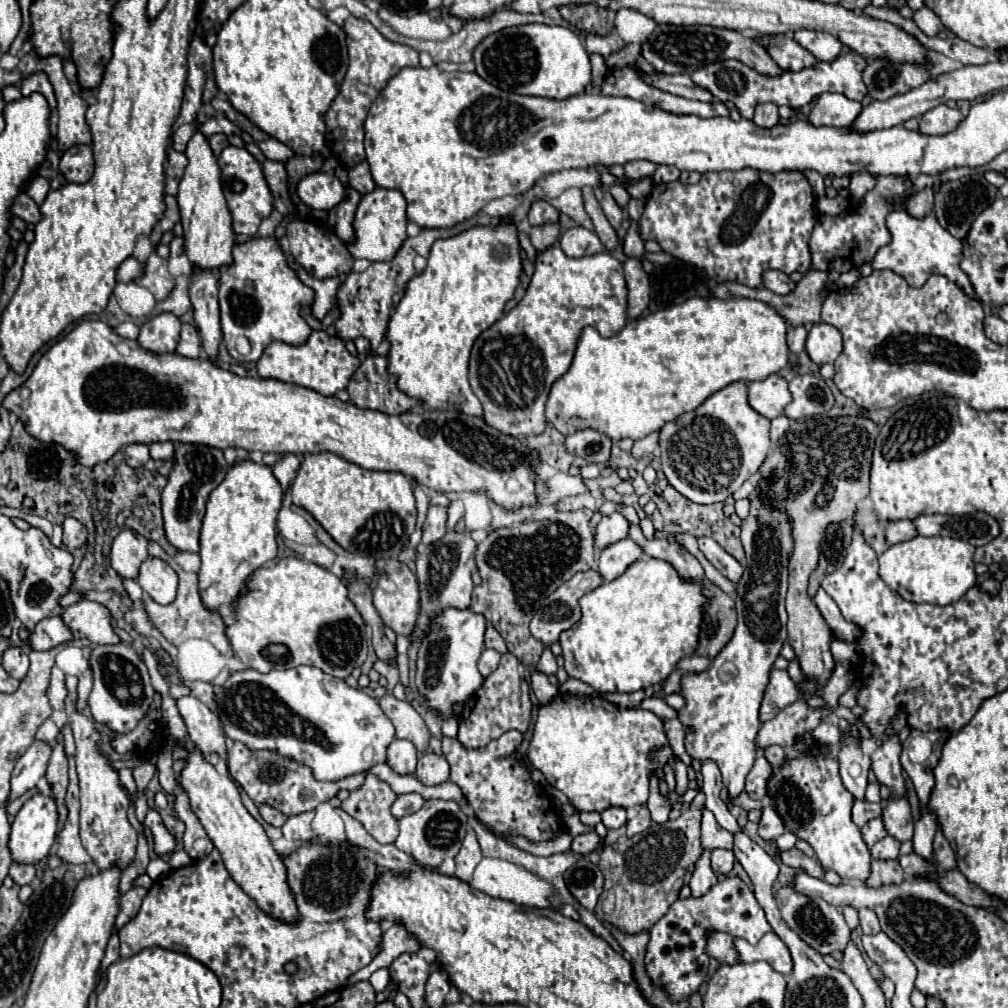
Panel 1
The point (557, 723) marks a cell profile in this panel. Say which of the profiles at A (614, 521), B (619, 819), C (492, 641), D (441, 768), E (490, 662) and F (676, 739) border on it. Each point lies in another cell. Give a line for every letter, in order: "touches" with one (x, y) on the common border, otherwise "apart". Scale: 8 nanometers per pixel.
A: apart
B: touches (613, 806)
C: apart
D: apart
E: apart
F: touches (665, 732)

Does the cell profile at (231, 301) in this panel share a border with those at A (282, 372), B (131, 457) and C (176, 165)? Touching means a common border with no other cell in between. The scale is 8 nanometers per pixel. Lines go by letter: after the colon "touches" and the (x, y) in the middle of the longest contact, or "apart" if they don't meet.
A: touches (284, 342)
B: apart
C: apart

